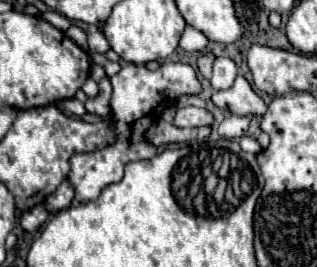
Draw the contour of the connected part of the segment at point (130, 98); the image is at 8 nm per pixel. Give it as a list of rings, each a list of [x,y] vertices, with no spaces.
[[[130,63],[122,67],[114,77],[110,77],[110,81],[114,89],[112,101],[110,101],[112,123],[114,123],[114,133],[118,135],[118,139],[104,149],[70,157],[68,179],[70,179],[70,185],[74,187],[76,203],[88,203],[90,199],[96,199],[106,185],[120,181],[126,163],[152,159],[158,151],[152,143],[146,143],[144,139],[144,133],[148,131],[148,127],[162,115],[166,107],[174,105],[178,97],[200,95],[202,91],[196,71],[186,63],[164,63],[156,71],[150,71],[144,65]]]

